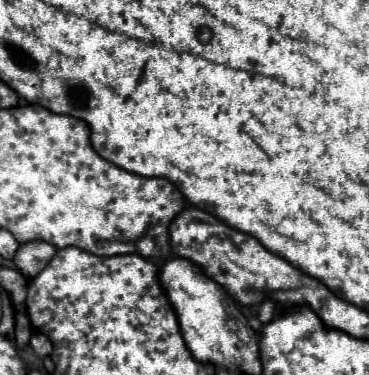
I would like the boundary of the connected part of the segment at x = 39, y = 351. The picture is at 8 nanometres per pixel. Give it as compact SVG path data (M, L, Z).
M34 333L30 337L30 347L38 357L48 357L52 353L52 343L48 341L48 337L44 333Z

